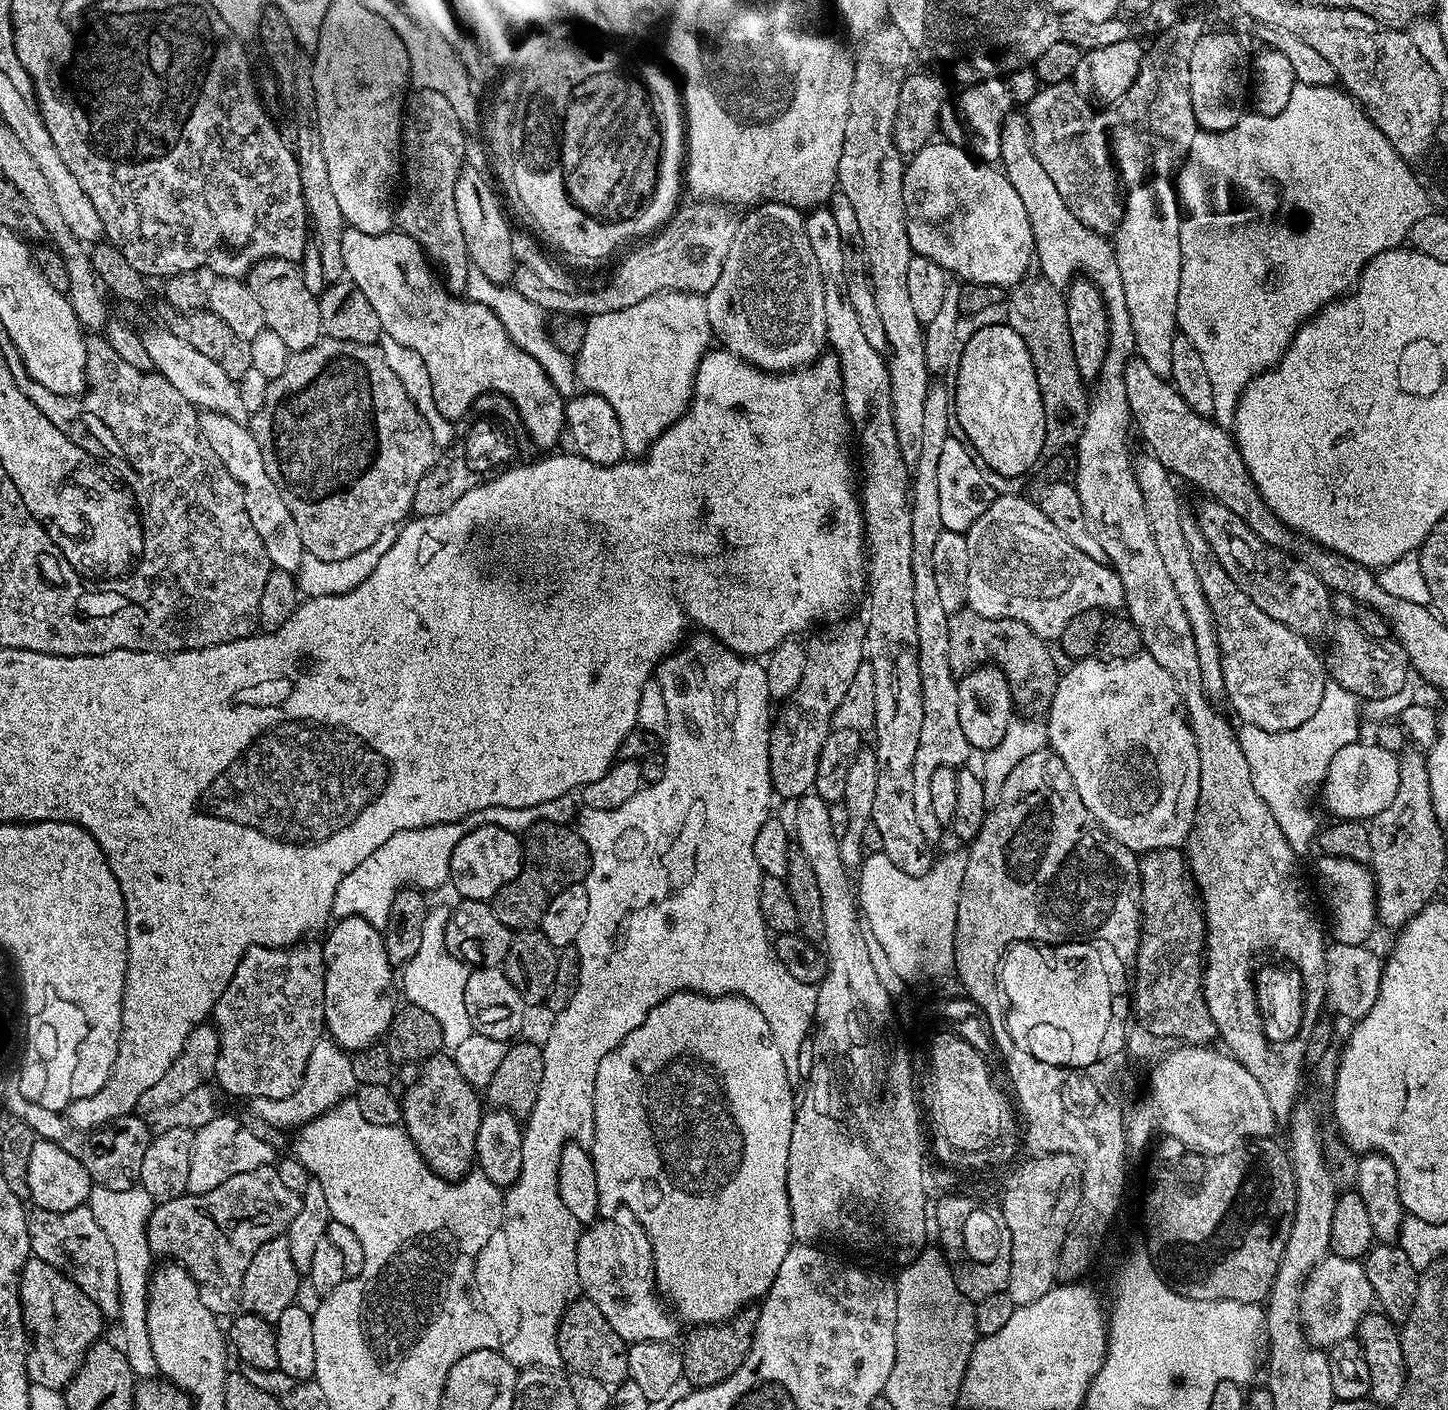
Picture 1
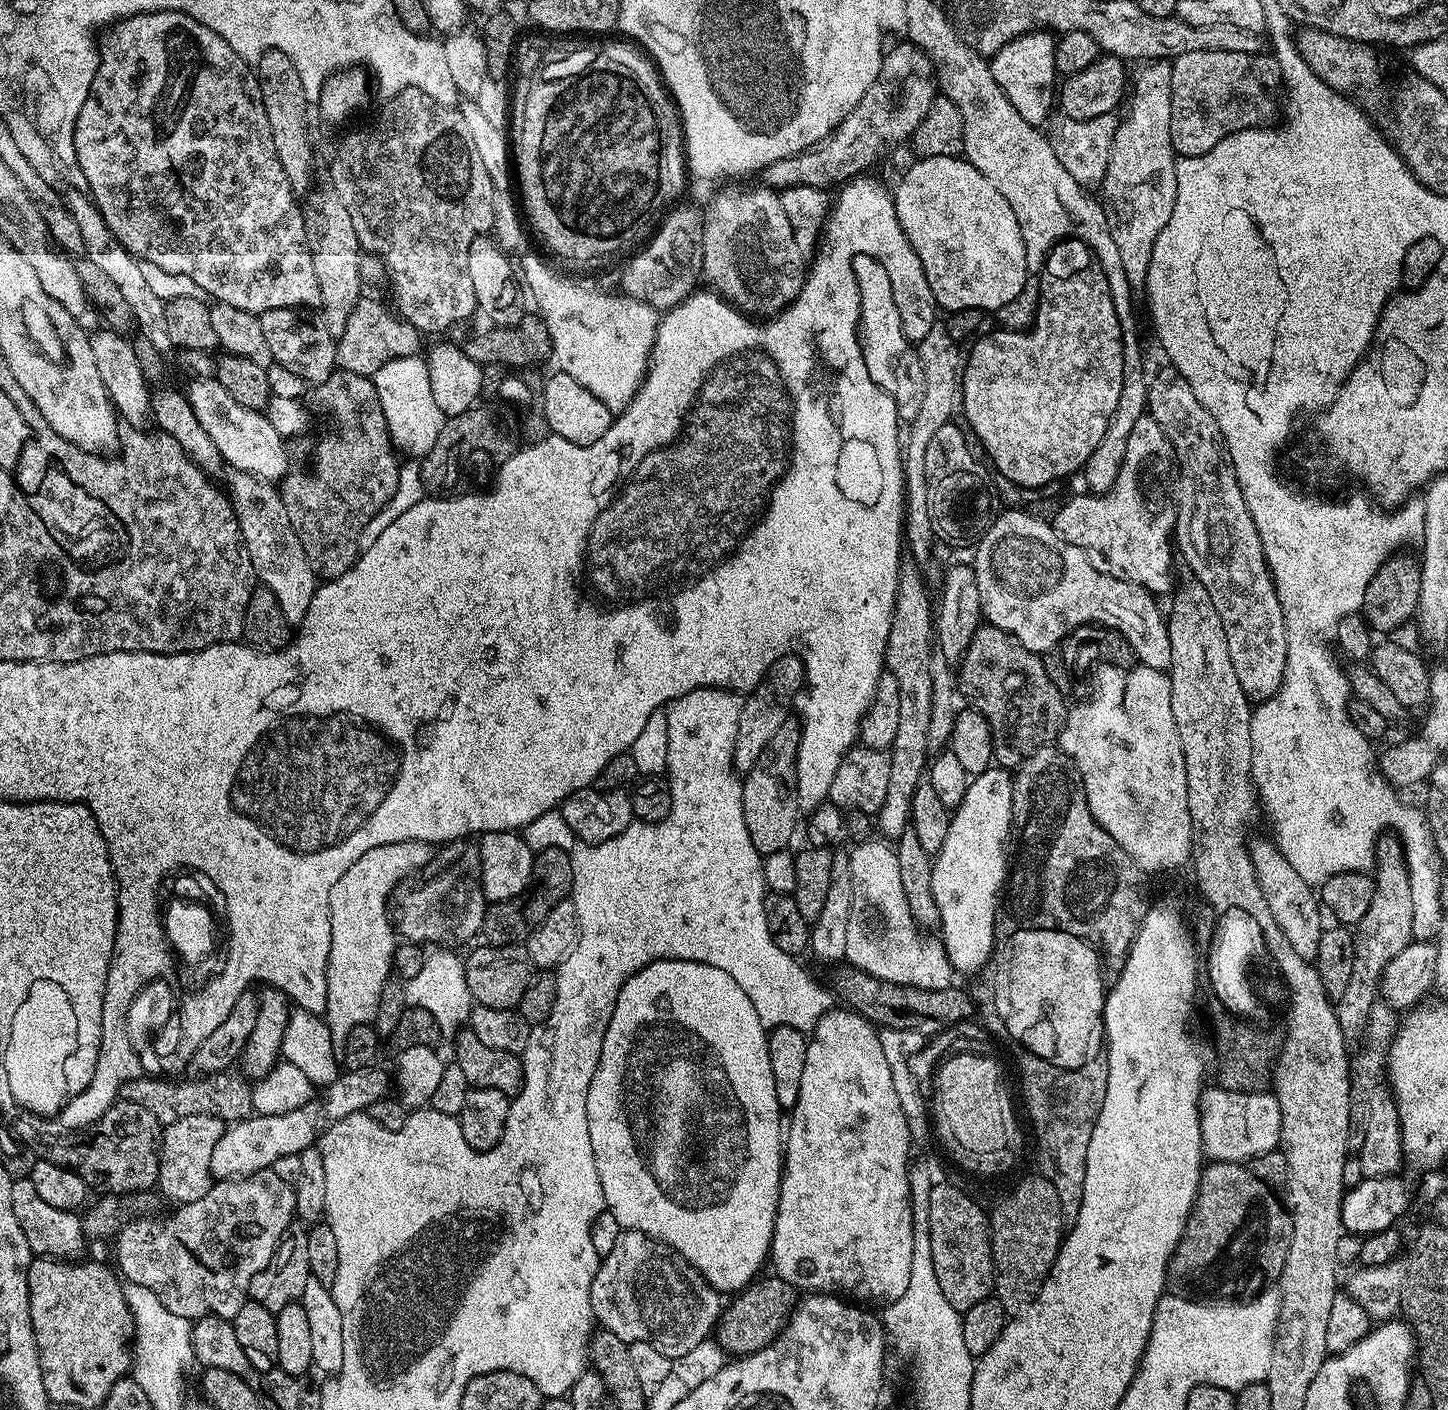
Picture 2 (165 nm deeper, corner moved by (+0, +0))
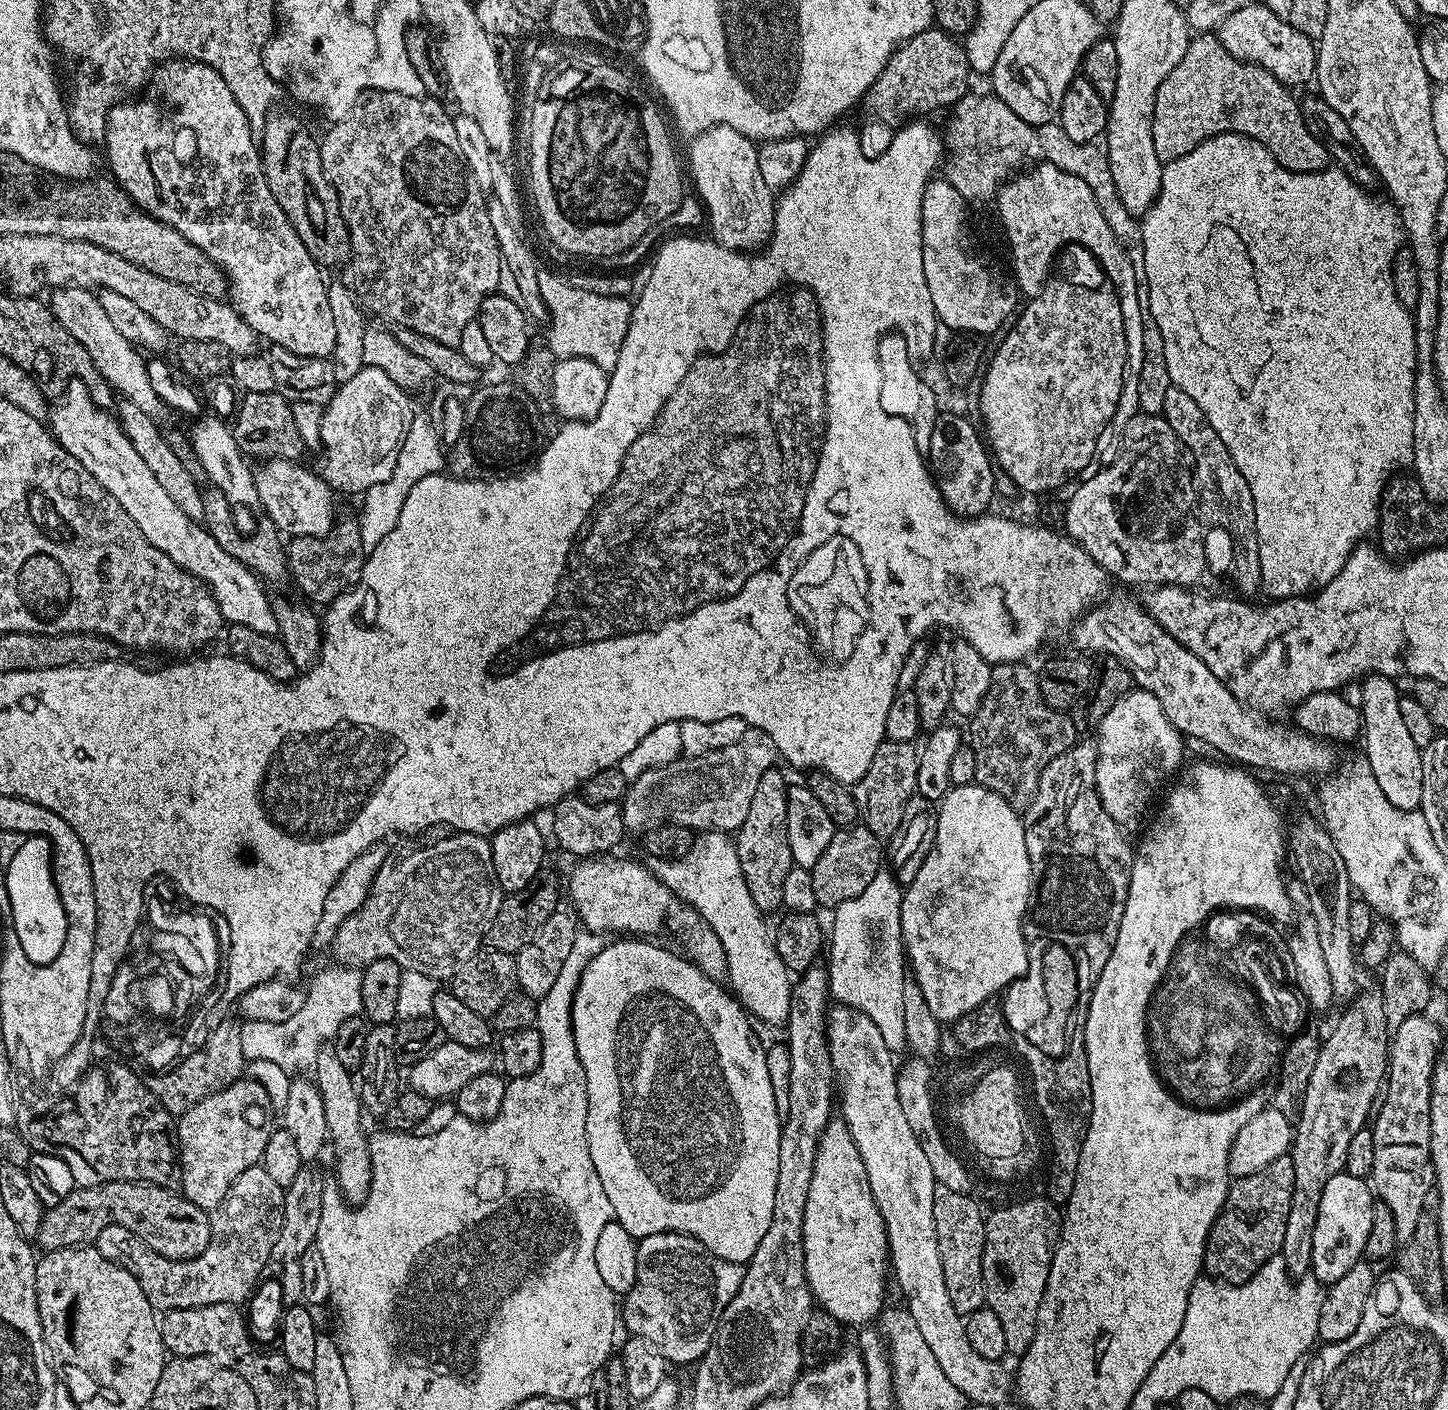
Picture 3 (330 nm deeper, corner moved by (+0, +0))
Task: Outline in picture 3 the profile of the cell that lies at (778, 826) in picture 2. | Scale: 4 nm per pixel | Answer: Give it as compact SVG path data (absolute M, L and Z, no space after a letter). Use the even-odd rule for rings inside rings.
M779 770L762 774L758 787L754 790L746 822L742 822L742 826L734 833L738 863L742 866L746 887L750 890L750 898L754 898L754 906L758 906L761 914L769 914L768 912L781 907L782 882L794 866L790 854L790 834L786 834L789 787L789 781L784 781L784 776Z

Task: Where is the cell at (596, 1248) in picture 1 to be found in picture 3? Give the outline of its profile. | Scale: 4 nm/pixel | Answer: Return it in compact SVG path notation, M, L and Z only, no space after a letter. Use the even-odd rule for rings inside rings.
M682 1232L639 1237L632 1289L622 1300L622 1324L631 1335L650 1338L669 1365L695 1365L706 1354L722 1310L738 1294L745 1265L718 1258Z

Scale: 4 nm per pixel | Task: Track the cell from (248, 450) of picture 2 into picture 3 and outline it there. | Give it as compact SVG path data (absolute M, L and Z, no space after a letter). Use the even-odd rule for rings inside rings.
M266 460L255 469L258 498L263 515L285 537L327 536L332 530L332 488L315 471L303 468L303 463L295 460Z

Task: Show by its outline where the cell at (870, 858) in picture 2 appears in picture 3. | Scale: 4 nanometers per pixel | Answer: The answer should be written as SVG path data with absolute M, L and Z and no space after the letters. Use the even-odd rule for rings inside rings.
M881 870L874 874L870 886L858 894L858 898L850 898L850 902L842 902L831 913L830 939L826 944L826 967L829 978L829 993L833 1001L847 1008L858 1010L878 1026L882 1034L882 1042L893 1054L905 1051L906 1010L902 1002L903 982L906 977L906 953L902 938L902 918L900 917L900 898L902 886L891 871Z

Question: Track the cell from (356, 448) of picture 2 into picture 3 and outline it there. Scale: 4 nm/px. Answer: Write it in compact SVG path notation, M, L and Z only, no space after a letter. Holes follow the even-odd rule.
M337 519L327 536L297 536L286 544L288 574L291 583L300 587L299 595L313 605L327 606L338 594L352 588L364 569L366 550L362 546L359 519Z

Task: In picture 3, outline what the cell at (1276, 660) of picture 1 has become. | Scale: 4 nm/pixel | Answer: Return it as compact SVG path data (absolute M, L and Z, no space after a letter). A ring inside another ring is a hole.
M1171 387L1166 390L1166 402L1162 413L1164 420L1170 422L1174 434L1188 447L1194 457L1194 483L1198 497L1198 512L1205 525L1213 524L1216 528L1225 528L1232 535L1232 580L1241 597L1252 598L1261 591L1262 562L1258 562L1258 534L1254 518L1254 498L1246 478L1234 466L1222 438L1206 422L1206 414L1198 407L1198 402L1190 394Z

